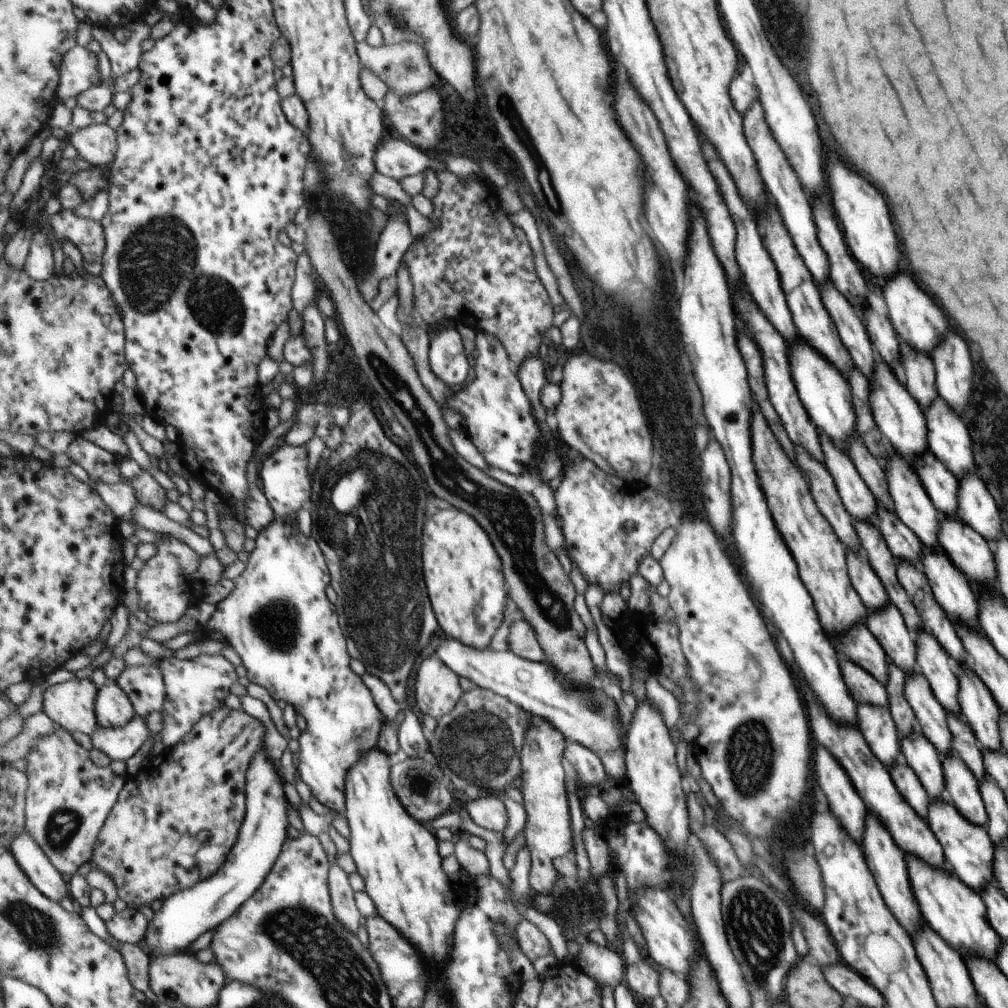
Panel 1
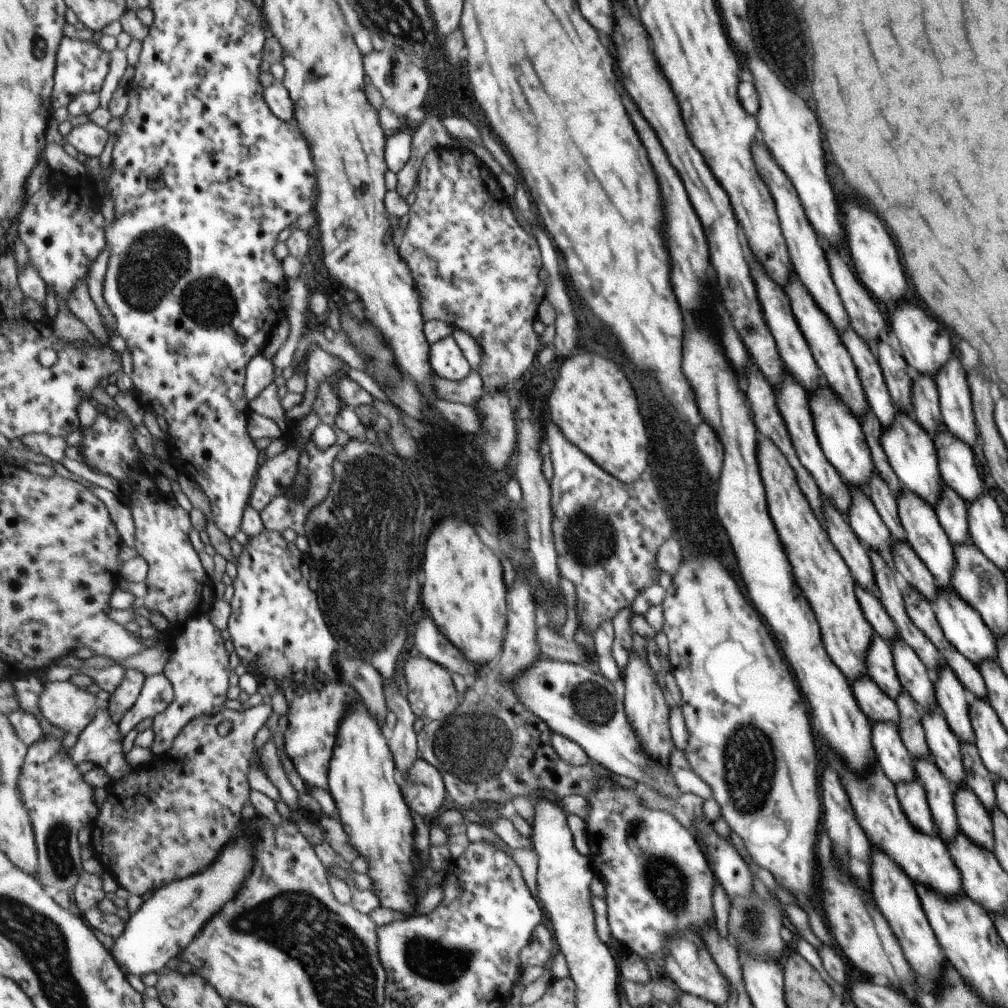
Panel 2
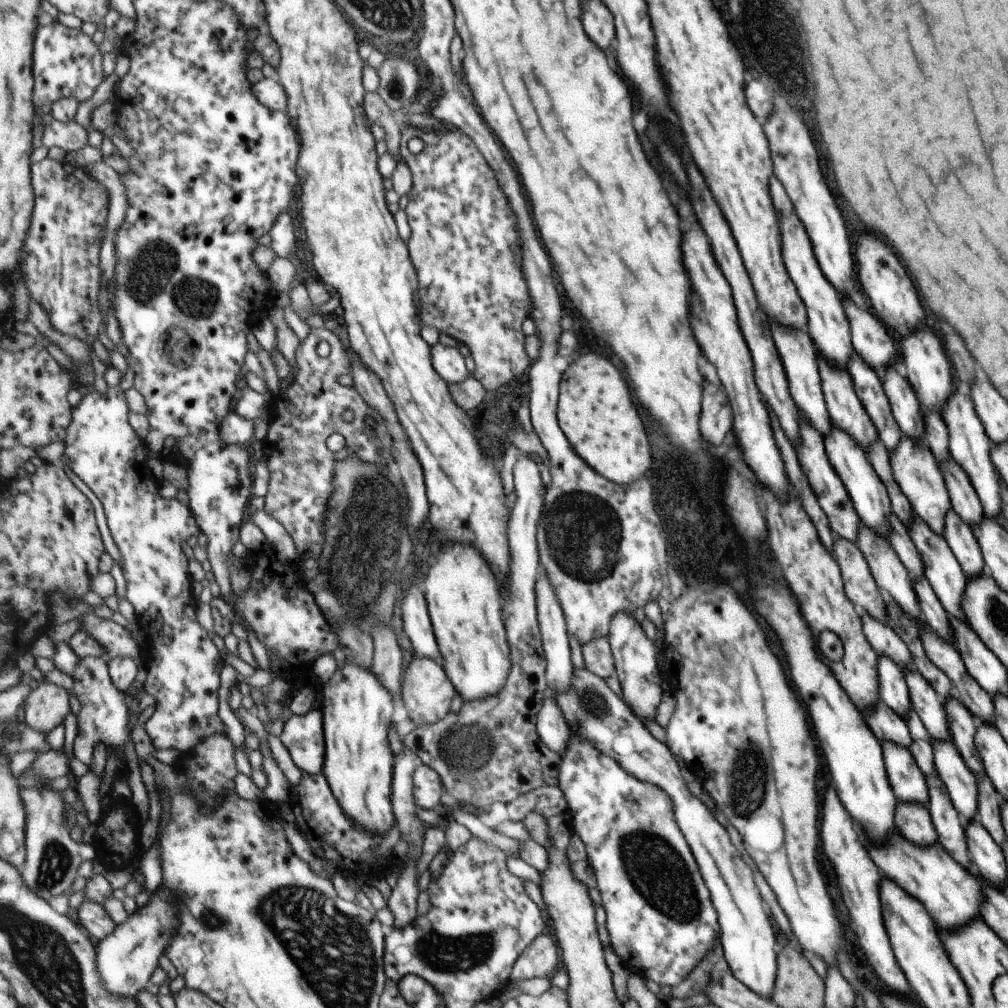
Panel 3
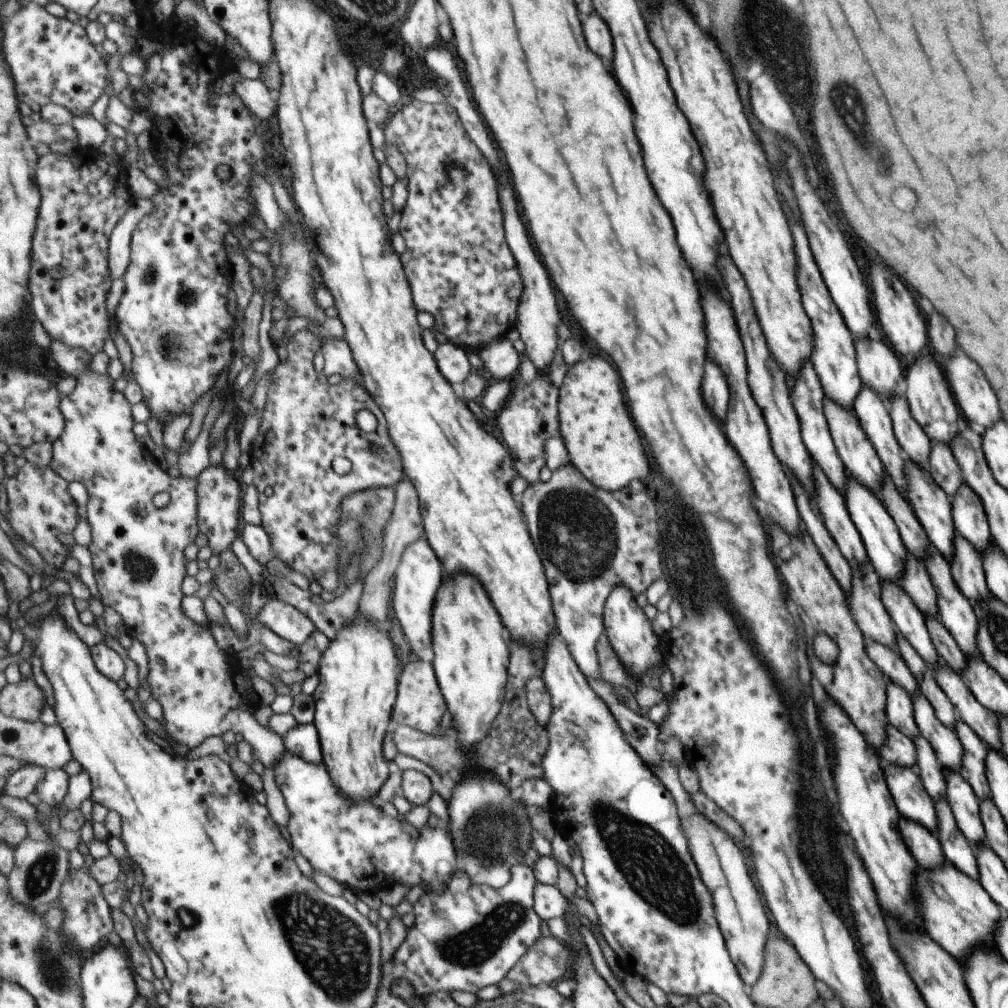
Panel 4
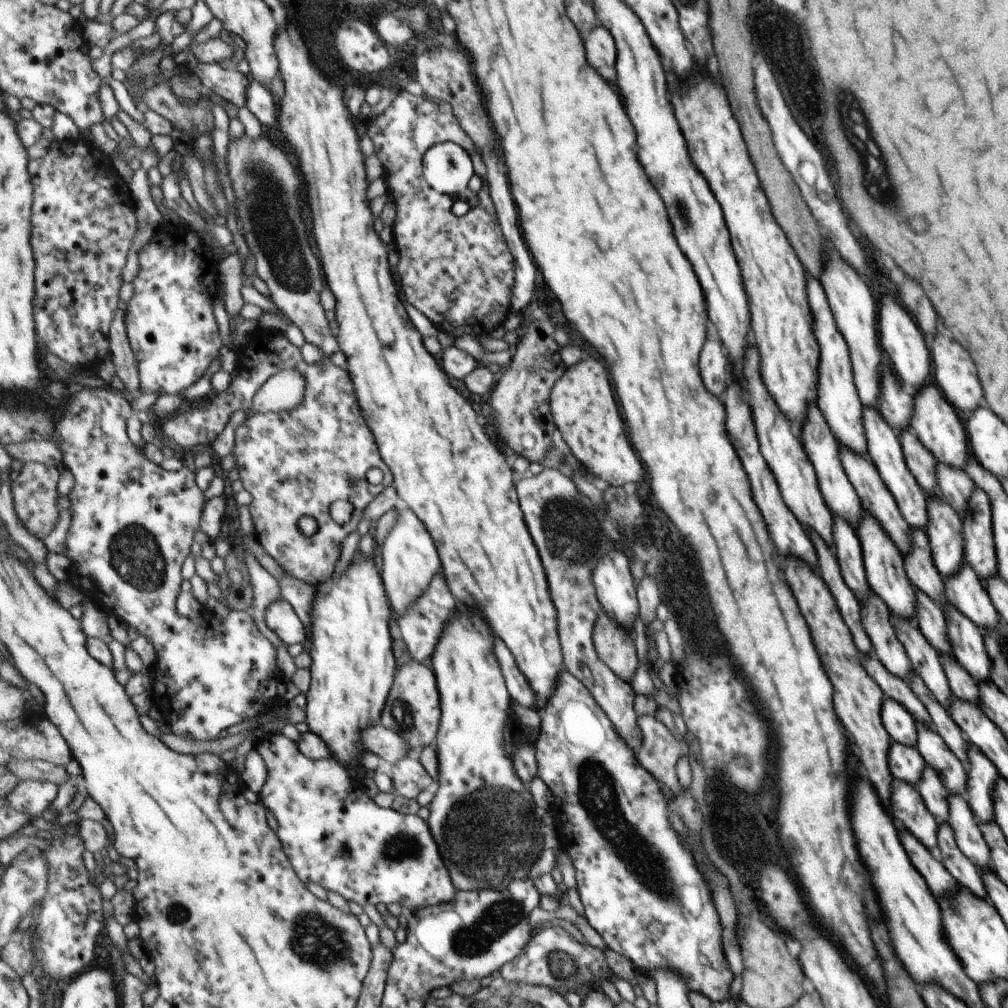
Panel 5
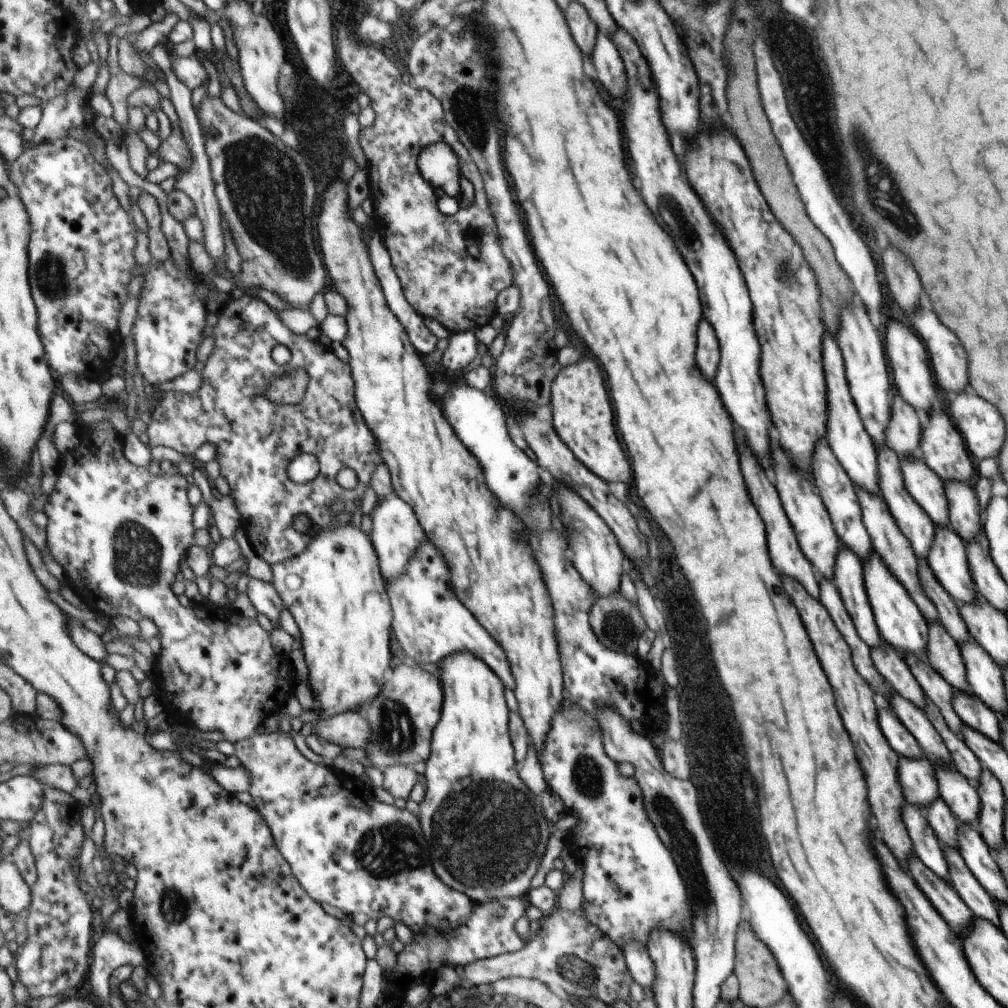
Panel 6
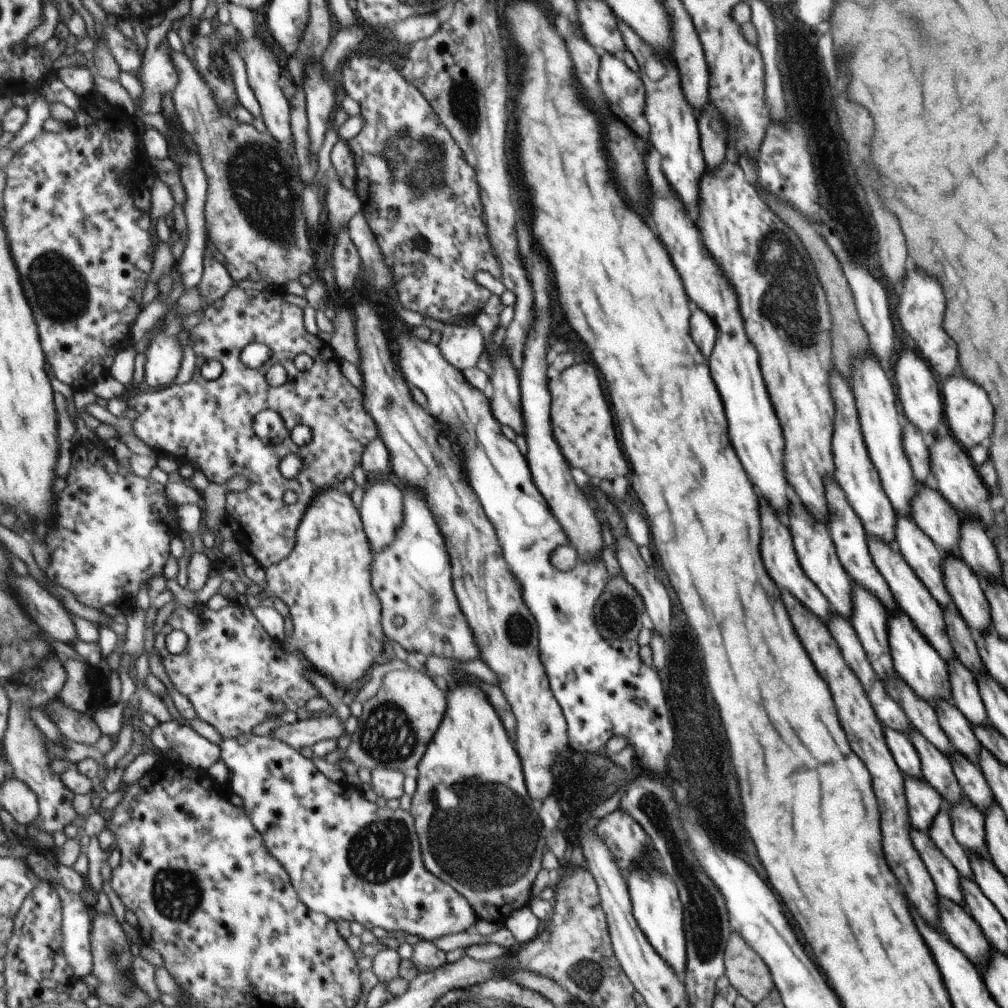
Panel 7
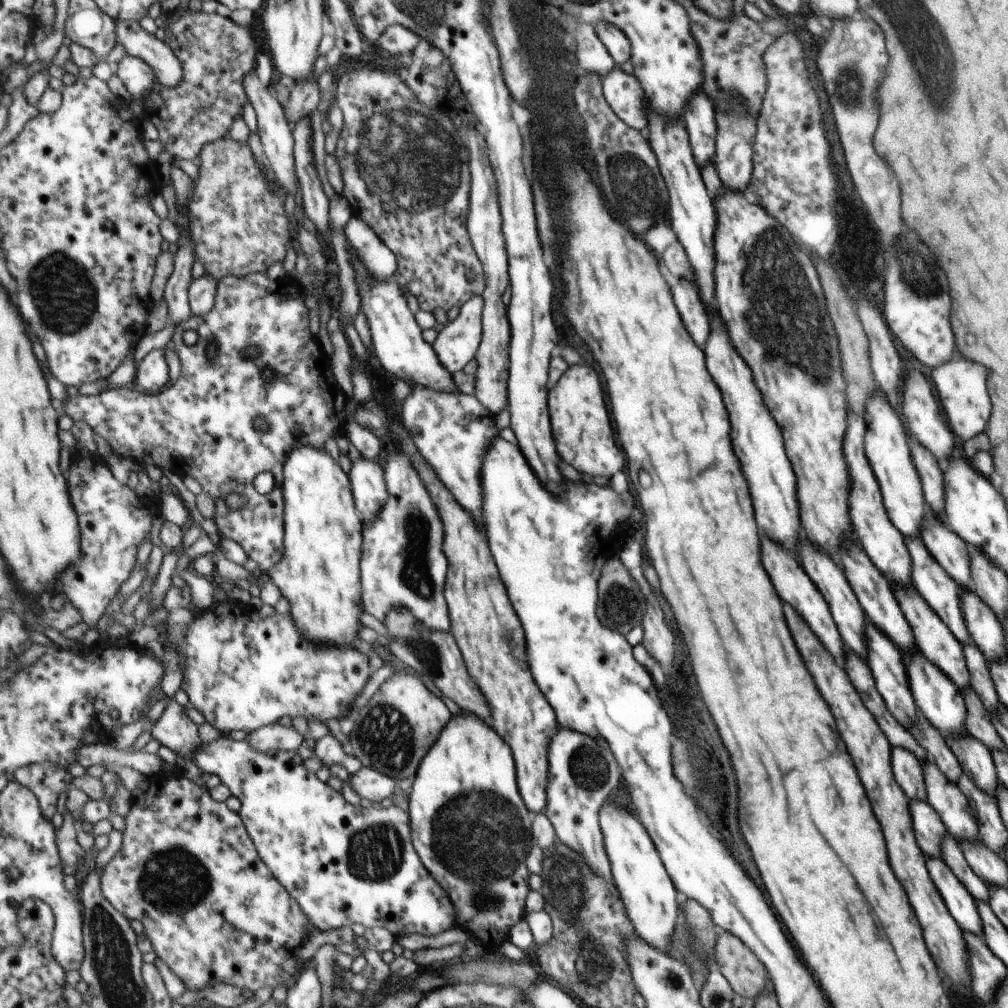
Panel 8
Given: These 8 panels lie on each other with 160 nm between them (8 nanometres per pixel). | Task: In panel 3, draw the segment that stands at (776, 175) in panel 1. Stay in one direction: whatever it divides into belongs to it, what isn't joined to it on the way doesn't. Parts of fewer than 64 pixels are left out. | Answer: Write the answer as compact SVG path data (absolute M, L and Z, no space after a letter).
M769 176L769 194L773 208L779 220L780 239L782 240L782 261L787 274L790 276L791 282L795 285L797 294L806 309L806 330L817 346L819 354L817 356L825 356L825 360L829 363L837 365L842 369L846 368L846 362L855 350L850 343L850 323L846 316L844 308L841 308L839 296L829 281L823 276L819 265L817 264L815 255L811 248L811 242L807 236L805 226L801 224L799 218L783 190L783 184L779 184L780 180L775 176Z

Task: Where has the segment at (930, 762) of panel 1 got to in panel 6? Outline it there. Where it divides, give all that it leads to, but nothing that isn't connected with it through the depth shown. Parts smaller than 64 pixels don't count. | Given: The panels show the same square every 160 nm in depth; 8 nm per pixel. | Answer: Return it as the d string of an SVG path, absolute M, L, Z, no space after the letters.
M941 846L945 850L947 869L949 870L949 883L971 909L974 917L979 917L995 924L998 924L997 903L989 896L982 884L967 868L966 862L962 860L961 854L955 848Z

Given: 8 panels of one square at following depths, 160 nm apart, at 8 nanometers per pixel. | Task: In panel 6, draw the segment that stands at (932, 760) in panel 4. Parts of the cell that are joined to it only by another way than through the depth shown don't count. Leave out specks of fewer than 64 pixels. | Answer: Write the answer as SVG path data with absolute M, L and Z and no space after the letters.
M941 798L929 802L924 818L941 846L957 849L957 824L955 817Z

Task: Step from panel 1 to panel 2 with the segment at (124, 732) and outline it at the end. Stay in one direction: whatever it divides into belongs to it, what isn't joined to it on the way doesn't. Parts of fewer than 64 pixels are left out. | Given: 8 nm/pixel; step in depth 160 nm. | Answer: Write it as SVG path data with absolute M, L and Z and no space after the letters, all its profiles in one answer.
M99 707L94 722L82 732L75 745L68 751L72 756L71 760L78 765L85 761L93 761L109 770L113 764L119 764L119 766L129 764L125 760L125 752L123 752L123 738L125 738L125 735L121 732L119 721L113 720L108 708L101 709Z

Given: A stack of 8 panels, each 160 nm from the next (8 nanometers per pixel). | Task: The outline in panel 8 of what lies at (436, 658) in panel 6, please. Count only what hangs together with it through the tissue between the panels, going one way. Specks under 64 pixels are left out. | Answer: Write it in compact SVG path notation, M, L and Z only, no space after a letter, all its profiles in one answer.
M397 449L396 454L391 454L385 459L387 460L384 469L390 498L383 507L382 514L372 523L364 524L362 585L366 612L381 620L382 615L387 615L393 607L407 607L416 618L417 624L425 631L451 633L450 606L446 599L450 562L445 551L446 532L437 505L430 497L430 489L423 482L419 471L405 453Z

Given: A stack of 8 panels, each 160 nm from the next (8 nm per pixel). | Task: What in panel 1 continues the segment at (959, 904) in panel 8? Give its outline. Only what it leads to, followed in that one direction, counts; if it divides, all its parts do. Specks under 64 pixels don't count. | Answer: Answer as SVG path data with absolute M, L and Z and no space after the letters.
M872 704L857 706L857 728L875 756L883 764L901 759L901 737L887 707Z

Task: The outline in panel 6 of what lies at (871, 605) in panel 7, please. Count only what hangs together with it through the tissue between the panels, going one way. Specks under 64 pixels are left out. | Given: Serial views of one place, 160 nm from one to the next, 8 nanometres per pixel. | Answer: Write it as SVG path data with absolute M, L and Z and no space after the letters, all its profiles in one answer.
M842 546L835 560L832 583L839 592L843 608L849 614L859 640L867 648L879 646L882 639L865 593L862 562L851 550Z

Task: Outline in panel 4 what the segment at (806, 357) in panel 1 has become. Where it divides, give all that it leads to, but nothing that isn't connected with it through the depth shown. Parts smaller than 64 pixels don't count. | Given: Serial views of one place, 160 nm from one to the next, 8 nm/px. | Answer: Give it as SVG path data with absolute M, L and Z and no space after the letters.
M847 477L842 494L851 522L857 529L865 547L867 561L871 563L881 581L892 580L896 583L899 582L907 550L902 543L901 534L898 532L894 519L885 507L885 503L875 495L875 492L871 492L865 485L858 483L851 477Z

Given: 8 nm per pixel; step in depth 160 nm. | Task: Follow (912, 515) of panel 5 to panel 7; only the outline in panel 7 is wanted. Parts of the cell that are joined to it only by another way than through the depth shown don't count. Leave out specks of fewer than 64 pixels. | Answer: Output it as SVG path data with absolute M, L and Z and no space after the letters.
M895 515L894 544L915 576L925 585L929 594L945 607L955 609L942 581L942 553L931 539L913 522L911 516Z

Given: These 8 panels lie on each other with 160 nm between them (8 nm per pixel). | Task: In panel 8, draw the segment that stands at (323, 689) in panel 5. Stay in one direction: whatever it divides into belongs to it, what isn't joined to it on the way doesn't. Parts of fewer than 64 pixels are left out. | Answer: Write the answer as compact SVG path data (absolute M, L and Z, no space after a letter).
M301 444L299 448L293 449L286 462L284 469L284 498L286 500L286 554L278 565L275 565L270 571L262 575L263 578L271 580L280 590L281 595L290 604L290 611L294 621L296 622L299 632L311 643L319 645L351 645L357 646L359 640L359 630L363 630L361 624L361 614L366 612L366 606L363 600L362 585L362 550L364 541L364 520L356 508L354 492L350 476L345 469L337 464L326 451L316 449L315 447L305 446Z

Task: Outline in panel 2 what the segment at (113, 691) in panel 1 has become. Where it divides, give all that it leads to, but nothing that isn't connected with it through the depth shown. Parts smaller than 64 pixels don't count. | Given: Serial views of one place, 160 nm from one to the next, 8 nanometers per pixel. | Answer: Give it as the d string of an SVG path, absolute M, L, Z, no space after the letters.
M136 670L126 671L123 682L114 690L108 701L113 720L120 721L137 704L147 677Z

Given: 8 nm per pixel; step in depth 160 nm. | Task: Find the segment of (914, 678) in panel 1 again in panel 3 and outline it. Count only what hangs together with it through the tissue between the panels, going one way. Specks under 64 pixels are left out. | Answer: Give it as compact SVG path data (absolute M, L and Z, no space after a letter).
M931 739L937 776L946 785L950 800L963 820L971 822L976 811L976 778L949 739Z

